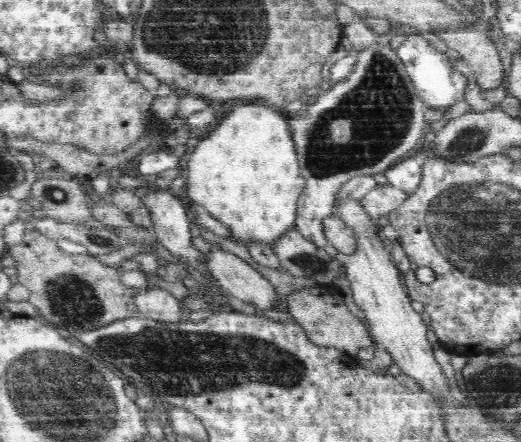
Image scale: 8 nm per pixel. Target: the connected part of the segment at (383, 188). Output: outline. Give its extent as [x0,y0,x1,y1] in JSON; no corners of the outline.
[360,184,410,221]

